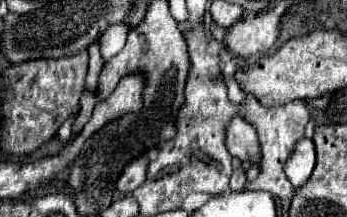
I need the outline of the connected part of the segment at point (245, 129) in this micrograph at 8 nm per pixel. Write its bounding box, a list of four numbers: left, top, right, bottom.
[227,119,261,165]

